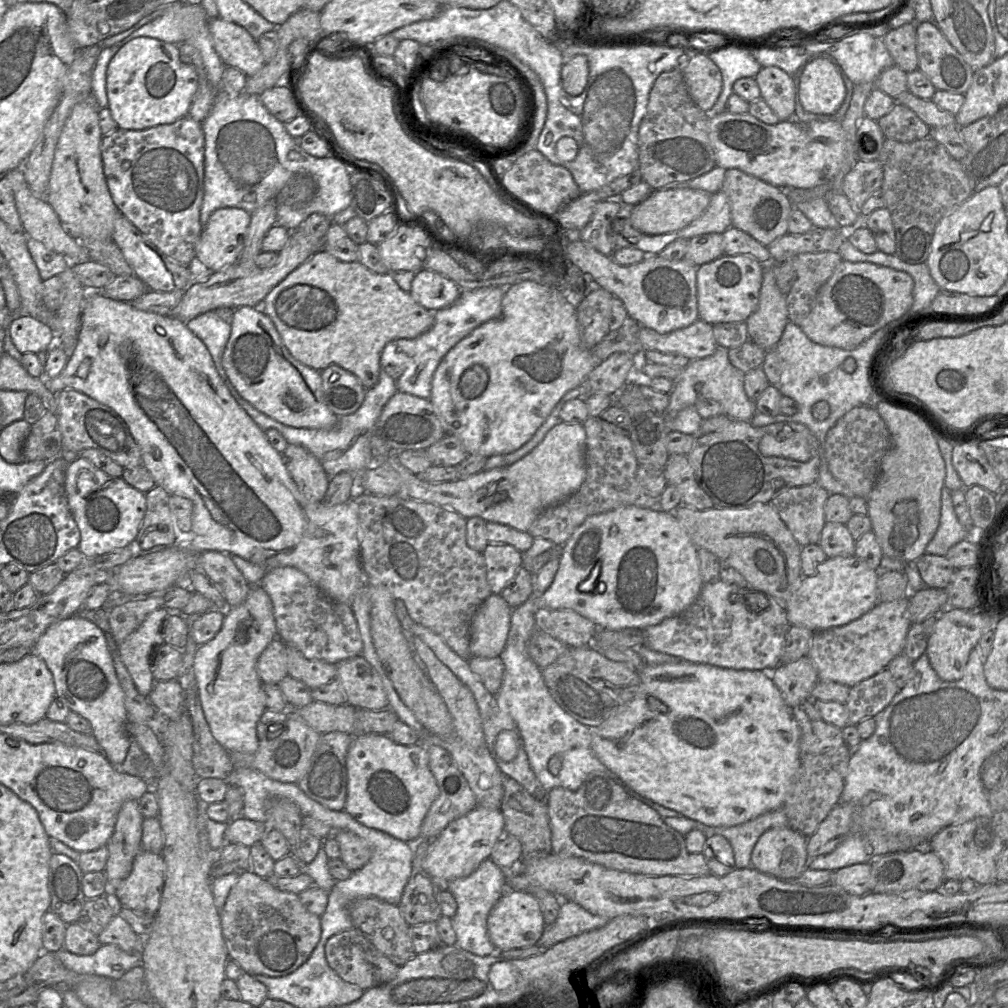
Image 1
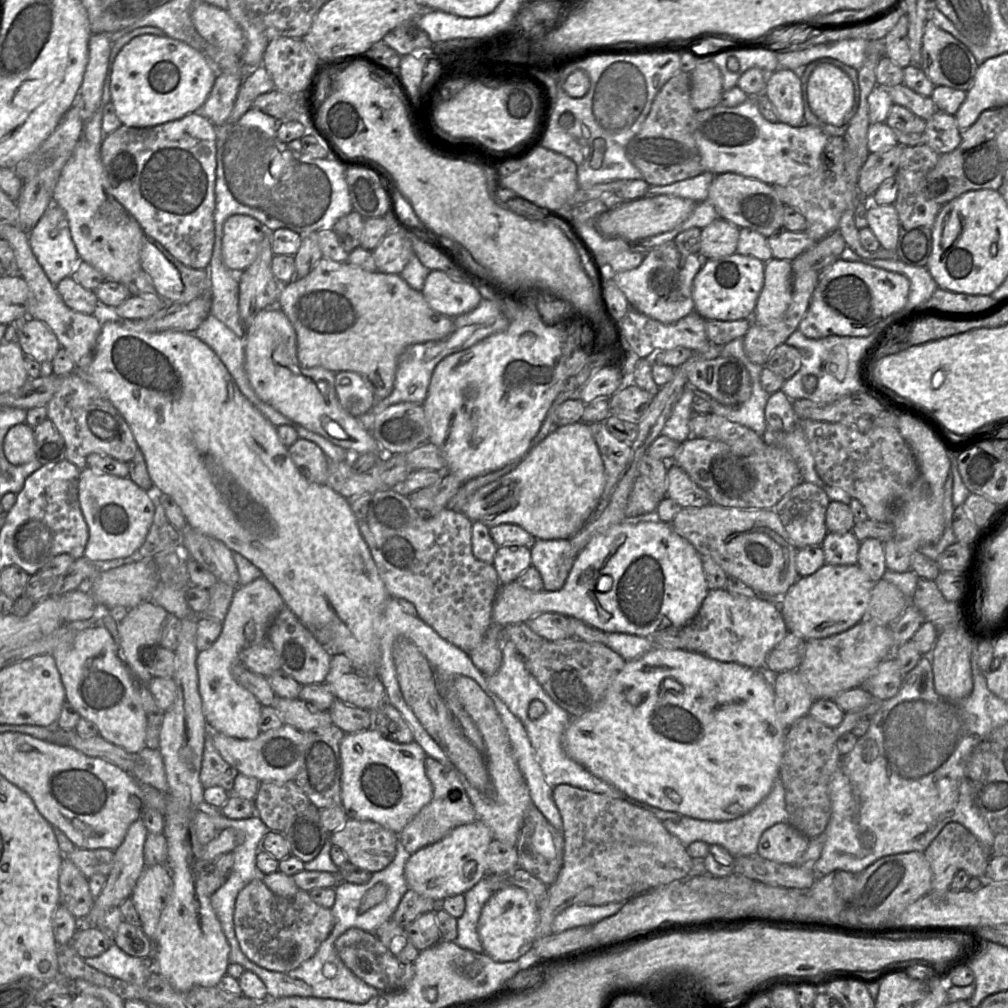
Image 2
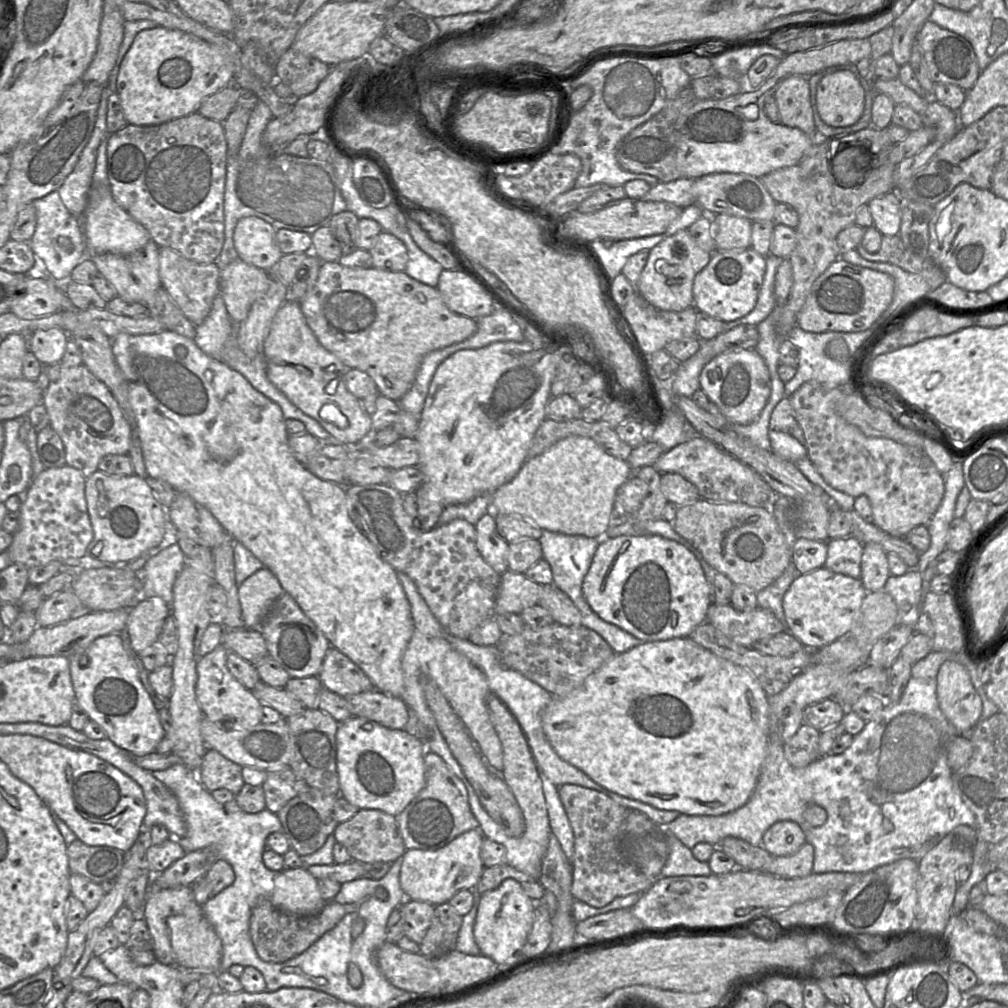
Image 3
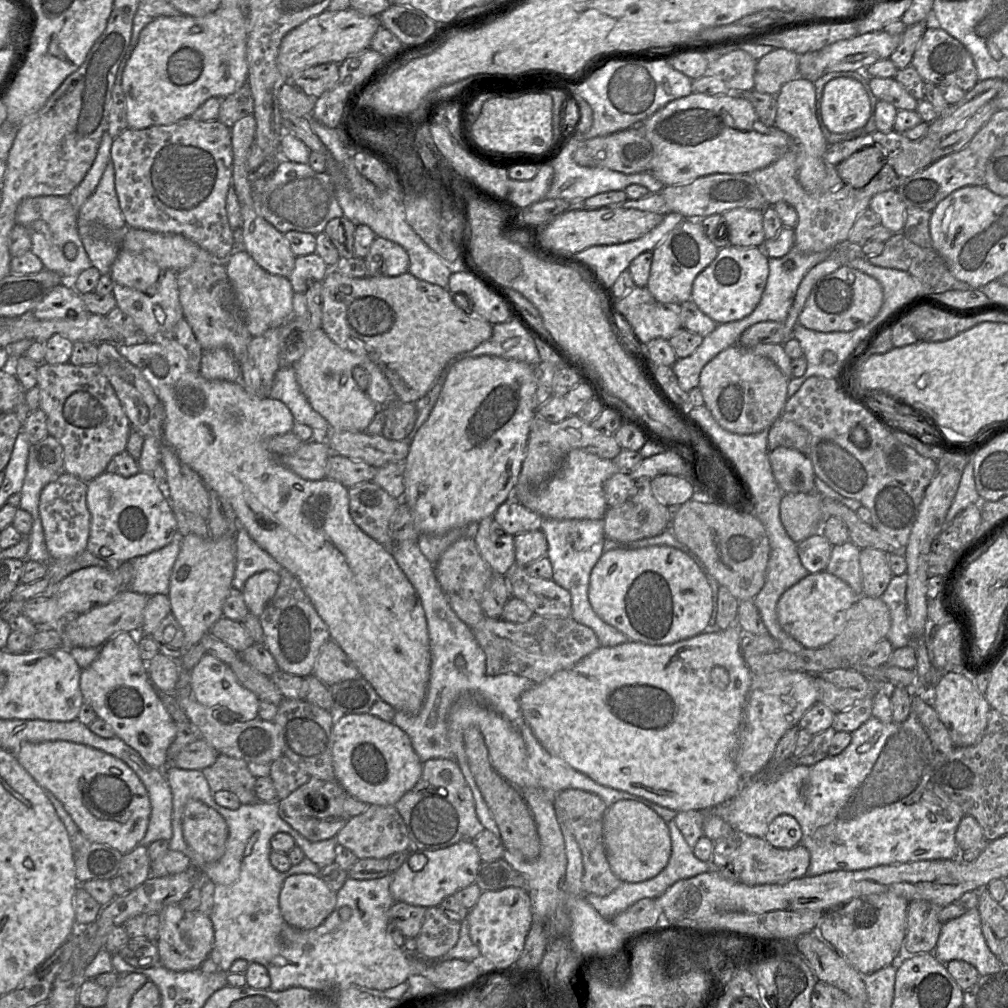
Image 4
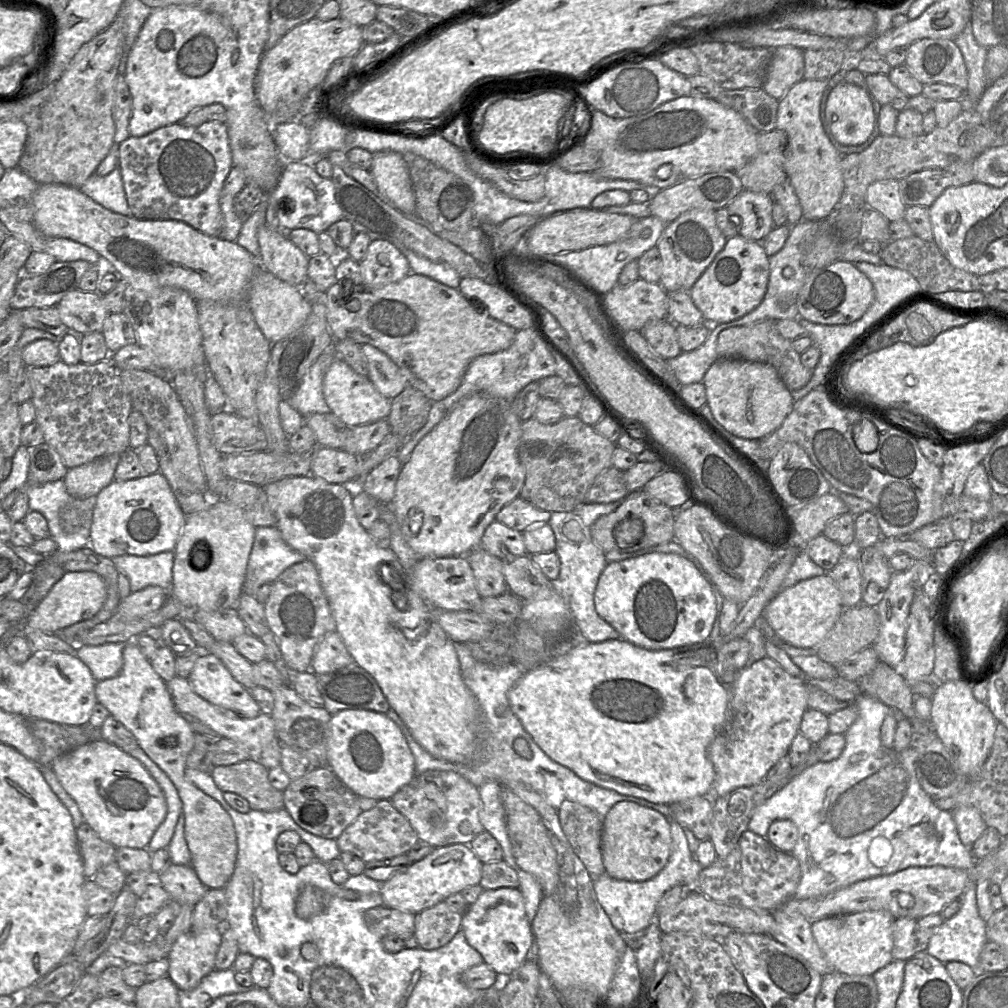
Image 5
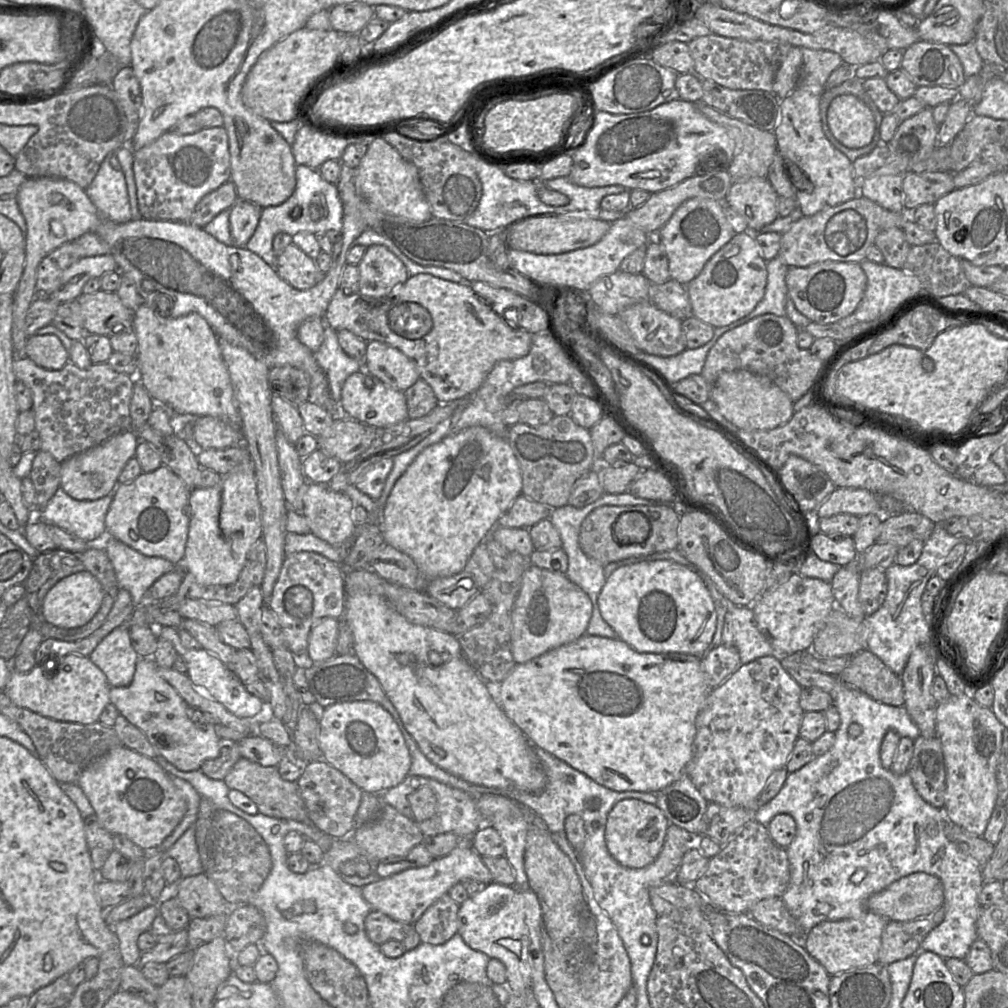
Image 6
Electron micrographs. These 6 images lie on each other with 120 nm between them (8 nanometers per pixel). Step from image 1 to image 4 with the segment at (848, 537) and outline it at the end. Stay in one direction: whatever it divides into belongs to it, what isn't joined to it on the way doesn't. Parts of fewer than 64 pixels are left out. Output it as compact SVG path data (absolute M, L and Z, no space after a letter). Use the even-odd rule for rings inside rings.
M852 541L832 547L826 571L845 581L859 597L863 594L860 551Z

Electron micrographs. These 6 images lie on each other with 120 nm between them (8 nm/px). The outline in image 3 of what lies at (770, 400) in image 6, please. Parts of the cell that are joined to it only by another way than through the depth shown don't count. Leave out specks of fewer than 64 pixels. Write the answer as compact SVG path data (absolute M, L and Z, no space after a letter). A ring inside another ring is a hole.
M755 349L723 353L707 363L700 374L700 389L732 422L748 425L755 421L771 394L769 370Z

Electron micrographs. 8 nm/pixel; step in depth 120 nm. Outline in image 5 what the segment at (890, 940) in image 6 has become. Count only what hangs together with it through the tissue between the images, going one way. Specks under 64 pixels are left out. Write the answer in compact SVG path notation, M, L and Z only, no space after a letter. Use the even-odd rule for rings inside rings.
M899 918L893 923L892 959L907 961L927 949L933 931L924 930L917 919Z

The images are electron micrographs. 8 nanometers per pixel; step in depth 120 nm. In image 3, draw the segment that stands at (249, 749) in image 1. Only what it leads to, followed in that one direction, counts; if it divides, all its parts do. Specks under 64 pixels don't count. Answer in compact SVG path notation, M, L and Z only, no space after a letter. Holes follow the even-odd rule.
M262 568L239 587L241 614L246 628L259 628L272 604L284 593L277 577ZM220 644L207 655L199 658L196 667L196 697L204 718L214 722L229 719L238 728L250 729L261 723L263 704L232 676L226 665L228 653L228 649Z

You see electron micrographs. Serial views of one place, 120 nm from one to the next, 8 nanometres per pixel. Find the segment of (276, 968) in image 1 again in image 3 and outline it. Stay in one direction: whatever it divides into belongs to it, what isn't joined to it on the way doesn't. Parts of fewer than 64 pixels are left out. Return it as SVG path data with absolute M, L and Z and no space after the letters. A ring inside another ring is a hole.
M262 898L252 910L250 936L258 956L265 962L286 962L313 945L326 932L332 930L348 913L358 910L358 904L326 902L323 909L314 916L294 916L275 908L269 898Z

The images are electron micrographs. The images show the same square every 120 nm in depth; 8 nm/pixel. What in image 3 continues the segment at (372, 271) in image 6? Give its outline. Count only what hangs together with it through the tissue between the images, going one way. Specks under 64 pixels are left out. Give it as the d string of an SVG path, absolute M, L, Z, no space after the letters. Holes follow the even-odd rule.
M382 231L368 250L372 267L384 271L403 272L408 261L405 245L395 236Z

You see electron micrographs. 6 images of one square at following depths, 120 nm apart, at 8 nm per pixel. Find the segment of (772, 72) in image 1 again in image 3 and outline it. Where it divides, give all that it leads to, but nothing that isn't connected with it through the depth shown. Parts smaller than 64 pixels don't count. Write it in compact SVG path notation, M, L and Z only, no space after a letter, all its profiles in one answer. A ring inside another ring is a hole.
M792 76L778 86L774 92L779 122L798 128L808 136L817 139L817 131L810 101L810 76Z

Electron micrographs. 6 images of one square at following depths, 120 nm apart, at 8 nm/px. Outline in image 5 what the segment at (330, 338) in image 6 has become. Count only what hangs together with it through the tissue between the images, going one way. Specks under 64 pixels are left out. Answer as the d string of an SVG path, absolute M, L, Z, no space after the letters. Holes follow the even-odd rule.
M332 346L330 347L330 349L324 351L303 377L303 380L297 392L289 400L285 400L289 401L289 403L304 418L316 413L323 414L330 412L330 408L327 405L323 396L323 380L327 369L336 357L337 354L334 352Z

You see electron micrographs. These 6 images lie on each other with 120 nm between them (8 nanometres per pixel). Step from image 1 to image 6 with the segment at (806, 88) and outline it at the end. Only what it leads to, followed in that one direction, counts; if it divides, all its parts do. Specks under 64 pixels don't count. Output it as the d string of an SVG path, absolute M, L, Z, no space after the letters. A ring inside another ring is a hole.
M840 95L831 102L827 123L833 136L849 149L869 145L875 132L872 112L853 95Z

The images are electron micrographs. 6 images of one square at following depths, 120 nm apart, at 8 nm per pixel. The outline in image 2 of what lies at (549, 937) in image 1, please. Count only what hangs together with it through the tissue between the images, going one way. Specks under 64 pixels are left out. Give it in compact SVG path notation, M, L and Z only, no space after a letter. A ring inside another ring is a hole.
M616 902L600 906L573 904L554 918L552 933L560 933L579 926L594 925L616 914L622 907L623 905L617 905Z

